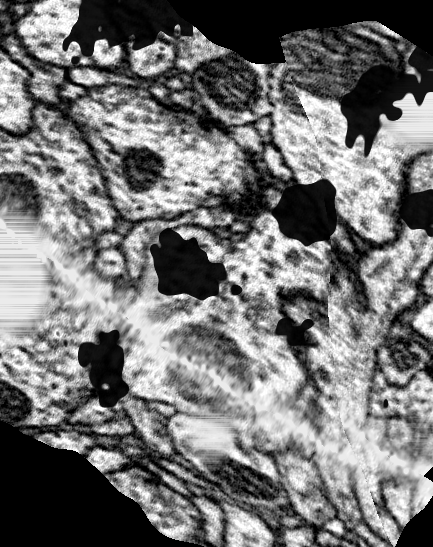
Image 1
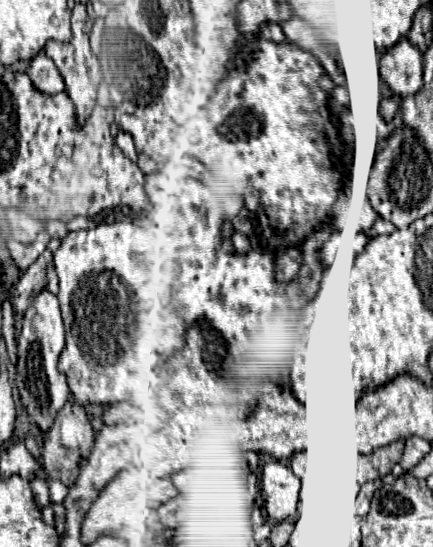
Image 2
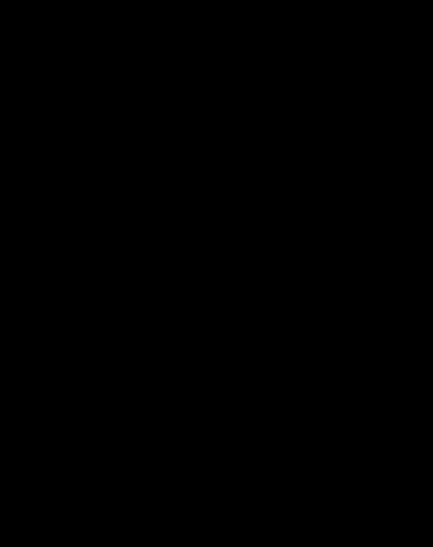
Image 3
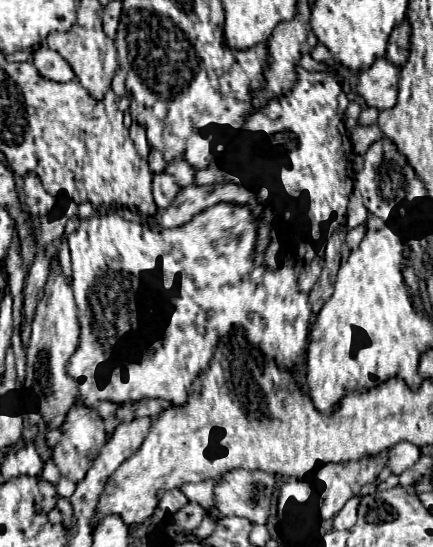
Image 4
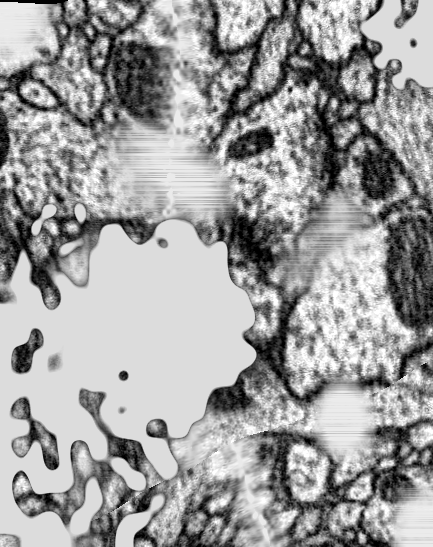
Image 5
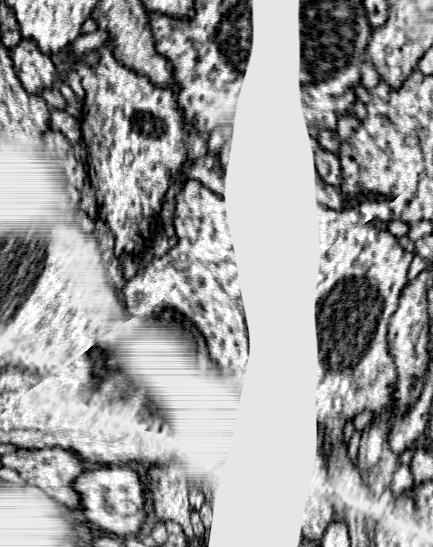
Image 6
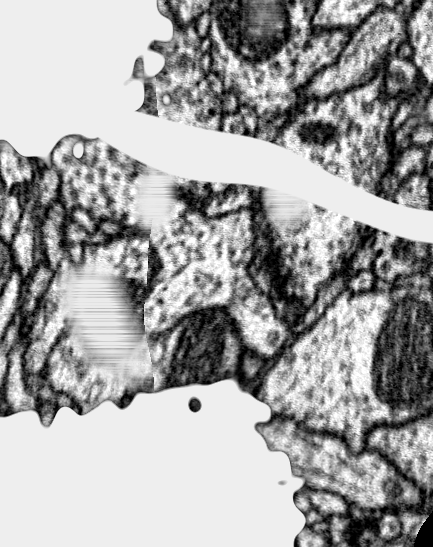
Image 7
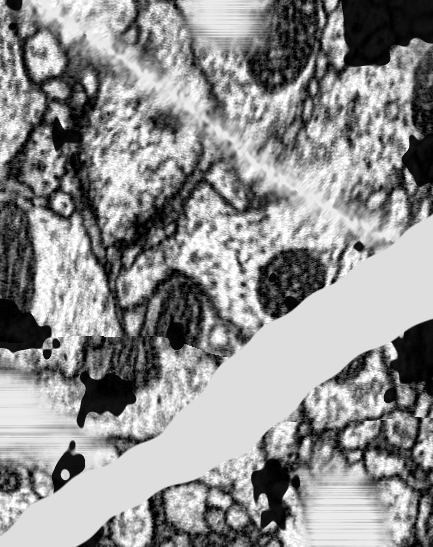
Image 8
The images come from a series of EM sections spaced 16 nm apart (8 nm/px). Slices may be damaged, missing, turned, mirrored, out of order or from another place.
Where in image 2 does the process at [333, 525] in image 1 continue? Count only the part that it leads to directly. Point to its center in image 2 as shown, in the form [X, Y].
[58, 492]

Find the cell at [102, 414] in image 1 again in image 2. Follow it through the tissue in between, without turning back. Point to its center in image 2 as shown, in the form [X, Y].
[24, 229]

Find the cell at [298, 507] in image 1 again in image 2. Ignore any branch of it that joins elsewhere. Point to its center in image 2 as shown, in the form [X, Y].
[67, 445]

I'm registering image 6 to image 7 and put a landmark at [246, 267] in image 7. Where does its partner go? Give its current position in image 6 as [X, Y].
[180, 240]

